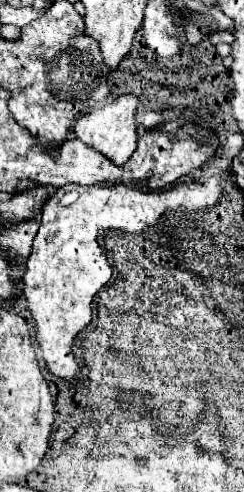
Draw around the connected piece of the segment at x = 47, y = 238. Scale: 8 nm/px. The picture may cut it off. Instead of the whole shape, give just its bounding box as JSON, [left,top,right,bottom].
[23,174,227,386]

